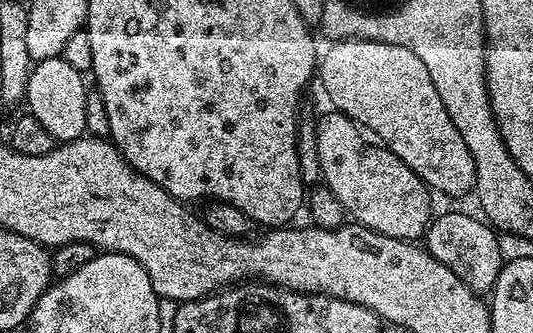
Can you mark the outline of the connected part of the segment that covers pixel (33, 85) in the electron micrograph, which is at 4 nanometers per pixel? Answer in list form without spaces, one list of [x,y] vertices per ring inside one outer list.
[[[61,56],[37,62],[30,70],[28,91],[24,102],[29,116],[40,119],[40,124],[54,137],[55,142],[75,141],[86,133],[85,97],[88,90],[87,78],[72,63]]]

